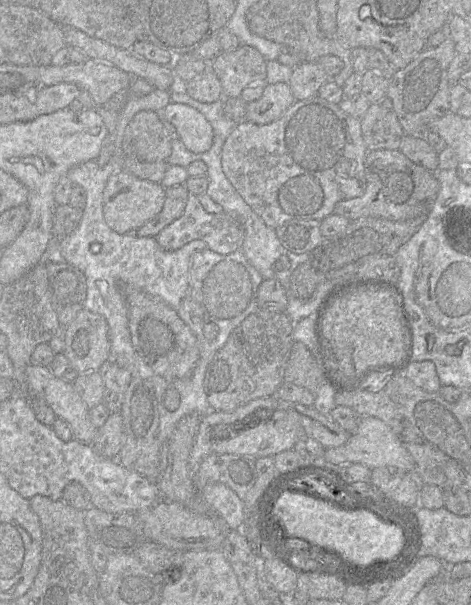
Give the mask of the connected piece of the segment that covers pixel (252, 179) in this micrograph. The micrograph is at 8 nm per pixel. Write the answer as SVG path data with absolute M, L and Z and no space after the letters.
M318 95L308 99L295 101L278 120L257 125L247 120L238 123L226 138L221 152L222 169L236 191L240 194L252 211L262 219L266 226L277 229L292 220L319 220L322 221L333 213L336 204L364 194L366 188L364 161L368 153L361 131L361 119L346 114L338 104L329 103Z

